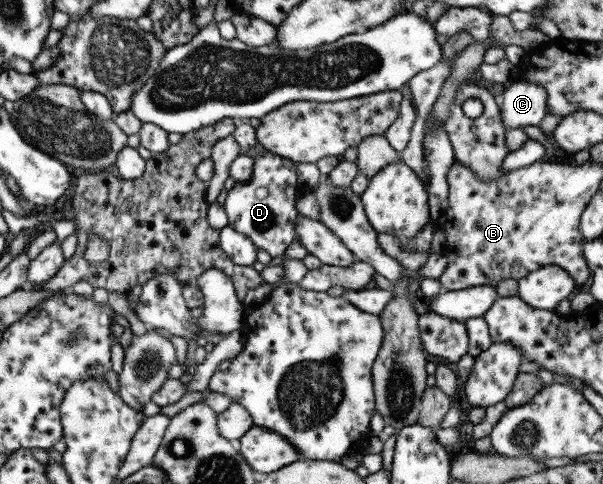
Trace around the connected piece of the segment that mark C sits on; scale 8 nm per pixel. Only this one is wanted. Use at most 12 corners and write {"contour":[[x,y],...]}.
{"contour":[[514,81],[500,95],[506,131],[546,116],[542,85]]}

